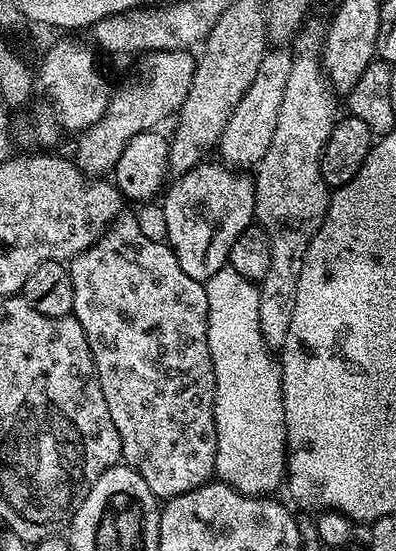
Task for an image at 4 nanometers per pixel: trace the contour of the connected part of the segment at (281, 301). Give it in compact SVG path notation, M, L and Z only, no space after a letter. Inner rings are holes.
M329 81L326 84L291 84L291 88L286 87L273 140L269 145L269 150L266 150L263 160L257 165L257 171L253 176L255 181L255 220L259 227L264 228L269 234L269 242L273 250L273 262L269 262L269 274L265 274L265 278L258 285L259 305L257 306L261 334L265 338L268 348L272 350L282 346L286 336L289 335L289 322L293 322L293 306L297 294L297 278L301 274L305 250L309 246L309 242L313 242L327 213L329 189L323 180L319 159L323 156L323 147L337 119L335 99L337 96Z

